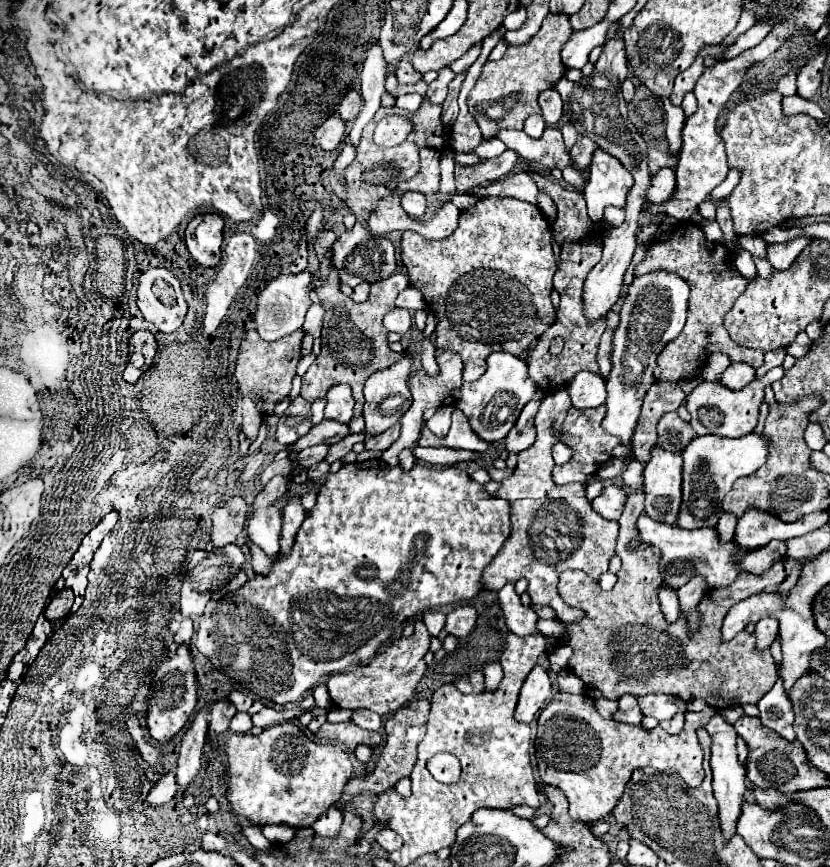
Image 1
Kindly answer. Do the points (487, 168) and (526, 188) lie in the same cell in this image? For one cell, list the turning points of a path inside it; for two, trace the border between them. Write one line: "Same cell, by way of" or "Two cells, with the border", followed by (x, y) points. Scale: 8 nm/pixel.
Two cells, with the border (474, 192), (475, 188), (481, 187), (486, 183), (501, 181), (502, 179), (505, 179), (508, 175)

